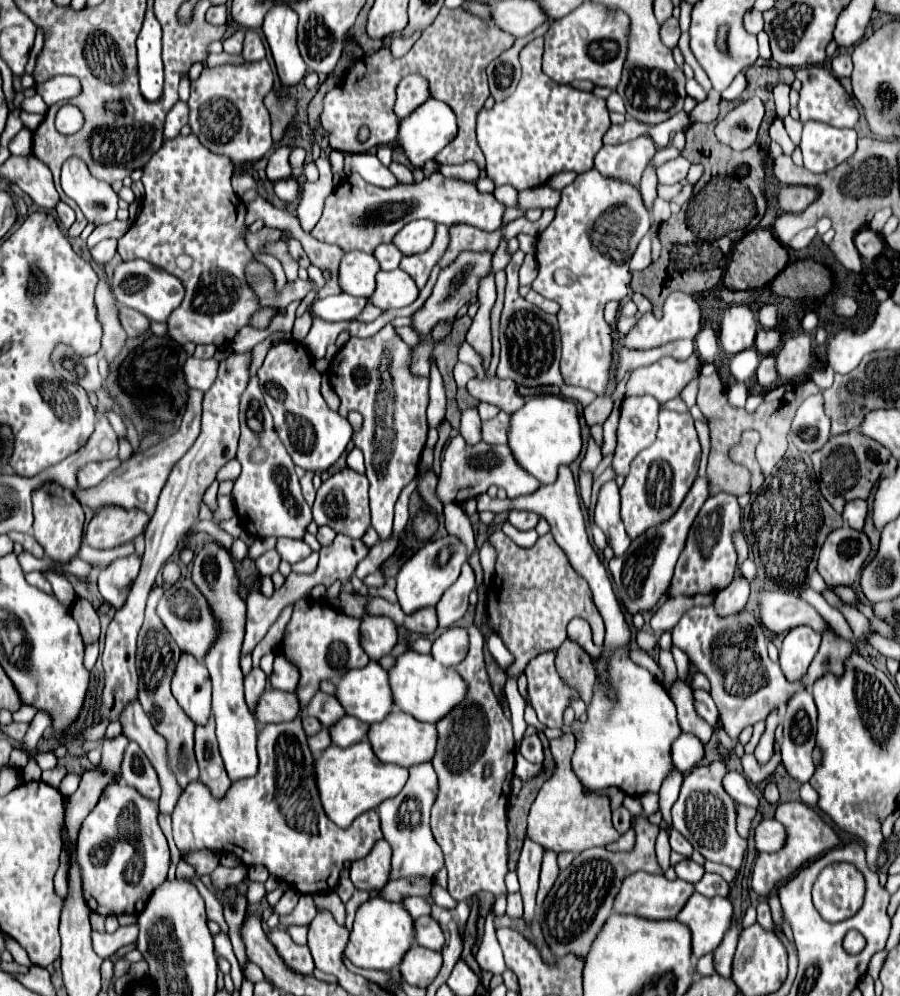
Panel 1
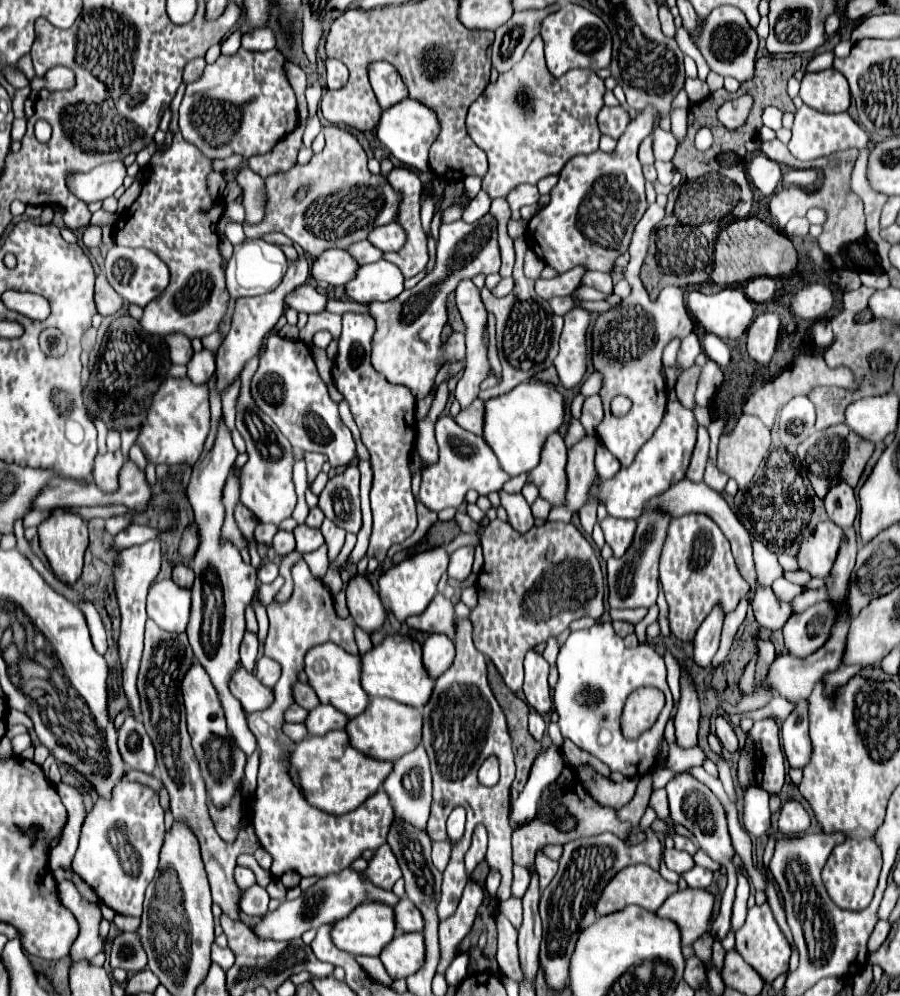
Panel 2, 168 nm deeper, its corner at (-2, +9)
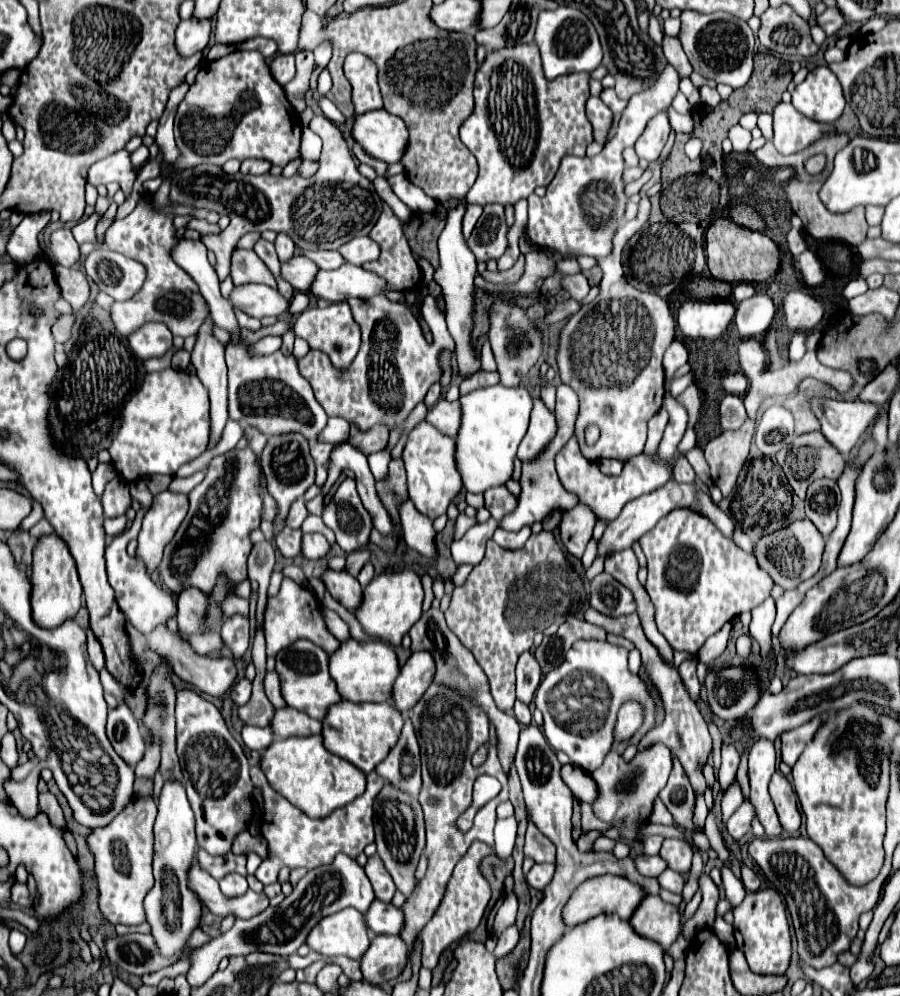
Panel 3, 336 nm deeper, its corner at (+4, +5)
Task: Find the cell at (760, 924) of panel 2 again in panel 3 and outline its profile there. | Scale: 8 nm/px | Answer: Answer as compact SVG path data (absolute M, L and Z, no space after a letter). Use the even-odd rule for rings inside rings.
M774 888L752 892L744 902L734 908L734 936L742 948L748 966L756 974L784 974L792 956L792 936L786 916L786 904Z

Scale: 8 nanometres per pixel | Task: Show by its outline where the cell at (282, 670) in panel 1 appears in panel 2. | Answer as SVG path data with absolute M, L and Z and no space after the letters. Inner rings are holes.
M260 656L260 660L256 662L256 676L258 676L258 680L264 684L264 686L274 686L276 682L278 682L278 678L280 678L280 666L278 666L278 662L274 662L274 660L270 660L270 658L266 658L266 656Z

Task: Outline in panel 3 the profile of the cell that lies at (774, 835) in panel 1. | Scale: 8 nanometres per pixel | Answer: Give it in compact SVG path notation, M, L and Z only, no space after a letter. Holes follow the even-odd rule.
M744 802L728 820L726 830L734 840L740 840L746 836L746 832L750 832L750 822L756 816L756 810L750 802Z

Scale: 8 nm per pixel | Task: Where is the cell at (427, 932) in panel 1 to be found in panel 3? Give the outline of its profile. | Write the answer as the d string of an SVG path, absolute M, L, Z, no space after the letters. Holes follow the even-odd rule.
M374 900L364 914L364 922L372 934L398 934L404 926L404 914L400 908Z

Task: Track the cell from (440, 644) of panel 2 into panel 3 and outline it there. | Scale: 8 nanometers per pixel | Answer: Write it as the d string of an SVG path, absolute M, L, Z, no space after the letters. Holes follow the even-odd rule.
M414 652L408 662L400 668L394 682L392 704L402 714L412 710L412 706L424 696L428 686L434 682L434 658L428 652Z

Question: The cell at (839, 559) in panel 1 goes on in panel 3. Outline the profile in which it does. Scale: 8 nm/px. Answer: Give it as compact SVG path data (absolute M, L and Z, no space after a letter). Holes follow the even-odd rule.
M808 518L794 520L788 526L776 530L772 534L764 534L754 544L754 556L760 562L760 568L766 570L768 576L772 578L772 582L776 586L782 586L784 590L792 590L800 582L812 578L820 568L822 552L824 552L824 538L816 530L816 526L812 522L808 522Z

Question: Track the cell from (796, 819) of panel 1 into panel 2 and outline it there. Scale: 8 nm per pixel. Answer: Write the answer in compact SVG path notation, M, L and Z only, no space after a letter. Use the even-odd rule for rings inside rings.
M790 800L782 806L778 828L786 836L804 836L804 832L810 828L810 816L804 810L804 806L796 800Z

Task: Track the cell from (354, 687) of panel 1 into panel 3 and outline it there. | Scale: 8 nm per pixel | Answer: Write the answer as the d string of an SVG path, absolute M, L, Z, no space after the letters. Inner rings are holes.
M296 640L292 646L280 650L280 654L276 654L276 672L280 676L280 690L286 706L306 712L310 718L322 720L328 706L342 700L336 682L328 674L328 654L308 640Z

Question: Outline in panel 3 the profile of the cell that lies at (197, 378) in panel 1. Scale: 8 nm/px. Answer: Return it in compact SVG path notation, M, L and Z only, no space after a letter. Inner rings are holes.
M148 322L146 326L140 326L132 334L128 334L126 340L134 354L142 360L162 356L172 348L172 332L160 322Z

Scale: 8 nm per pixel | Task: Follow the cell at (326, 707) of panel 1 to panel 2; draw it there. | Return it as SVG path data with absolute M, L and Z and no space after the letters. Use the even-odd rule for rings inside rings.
M298 682L296 688L294 688L294 698L296 698L296 704L300 704L302 708L306 710L312 710L314 706L318 706L318 696L314 694L312 686L306 684L306 682Z

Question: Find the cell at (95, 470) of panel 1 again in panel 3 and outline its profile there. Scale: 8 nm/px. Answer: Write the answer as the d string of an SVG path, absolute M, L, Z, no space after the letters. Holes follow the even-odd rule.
M122 478L110 480L110 482L106 484L104 496L102 496L104 514L106 514L108 518L124 516L126 510L130 508L130 504L132 504L132 496L130 496L130 490L128 490L126 480L122 480Z

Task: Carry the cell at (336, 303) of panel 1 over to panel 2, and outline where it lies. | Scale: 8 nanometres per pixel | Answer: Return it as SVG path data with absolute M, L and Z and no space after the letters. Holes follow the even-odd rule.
M302 284L286 296L286 304L290 308L294 308L296 312L306 312L306 314L324 312L328 300L330 300L328 294L320 294L312 284Z

